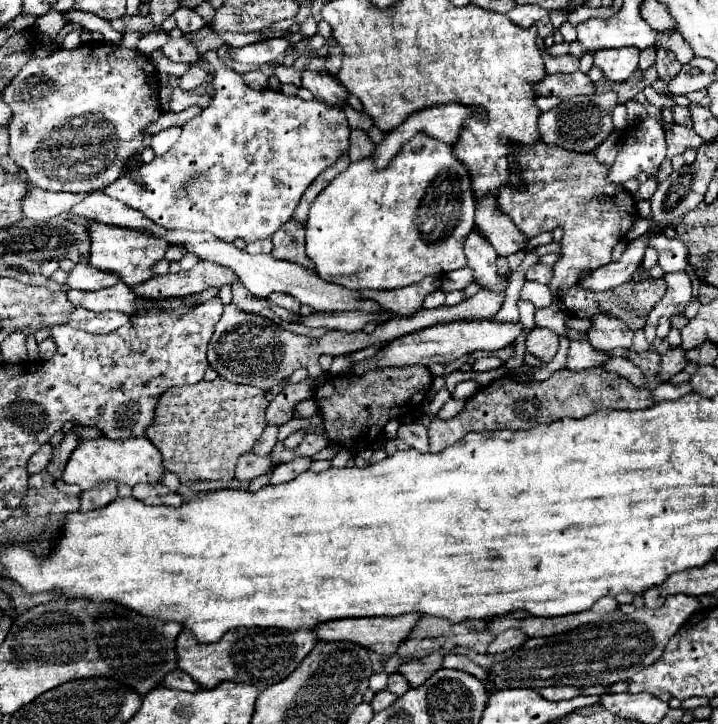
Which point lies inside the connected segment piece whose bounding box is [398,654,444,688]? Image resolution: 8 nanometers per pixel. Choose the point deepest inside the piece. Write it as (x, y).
(417, 672)

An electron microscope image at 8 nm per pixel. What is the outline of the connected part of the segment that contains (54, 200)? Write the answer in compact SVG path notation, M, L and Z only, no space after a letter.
M32 188L26 198L22 200L22 210L26 218L32 220L50 220L62 212L68 212L74 204L82 202L88 194L72 194L72 192L42 192Z

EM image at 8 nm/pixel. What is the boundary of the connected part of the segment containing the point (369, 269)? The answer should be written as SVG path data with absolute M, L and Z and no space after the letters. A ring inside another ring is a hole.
M418 134L414 136L414 140L410 140L402 152L388 164L388 168L384 170L376 170L372 164L372 158L360 160L356 164L350 164L346 172L342 172L340 176L336 176L314 200L312 208L310 208L310 216L306 222L306 254L310 256L310 260L316 266L316 272L322 280L332 282L332 284L340 284L344 288L350 290L394 290L394 288L404 288L410 284L418 284L422 282L426 276L444 276L452 270L464 268L466 266L466 256L464 256L464 240L470 234L470 230L474 230L474 210L476 210L476 200L474 194L470 190L470 178L468 172L464 168L464 164L458 164L456 156L452 154L452 148L444 142L438 142L426 134Z

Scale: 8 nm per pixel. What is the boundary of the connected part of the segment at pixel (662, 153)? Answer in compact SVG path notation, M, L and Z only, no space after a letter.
M646 116L640 124L628 126L620 140L622 148L608 170L608 180L612 184L624 184L640 172L648 178L658 178L658 168L666 158L666 130L662 124L656 118Z

